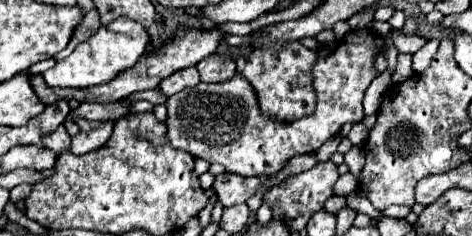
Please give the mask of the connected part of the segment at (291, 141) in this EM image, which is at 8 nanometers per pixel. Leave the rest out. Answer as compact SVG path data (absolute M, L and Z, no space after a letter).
M366 28L366 30L362 30L362 34L360 34L360 30L350 30L328 56L318 56L314 70L312 70L314 90L318 94L318 108L314 110L314 114L308 114L306 118L300 118L294 122L274 122L272 118L266 118L266 114L262 114L262 110L258 110L258 96L254 96L254 88L242 78L240 72L236 72L236 76L230 82L216 82L216 84L200 82L192 88L182 90L168 98L168 102L166 102L168 138L174 148L186 150L194 158L202 158L210 164L220 162L232 174L272 176L272 174L280 172L280 168L284 168L292 156L318 152L318 148L328 138L334 138L346 122L352 122L352 124L362 122L364 92L370 86L370 82L378 76L374 60L380 52L384 52L384 38L380 34L374 34L374 30Z

